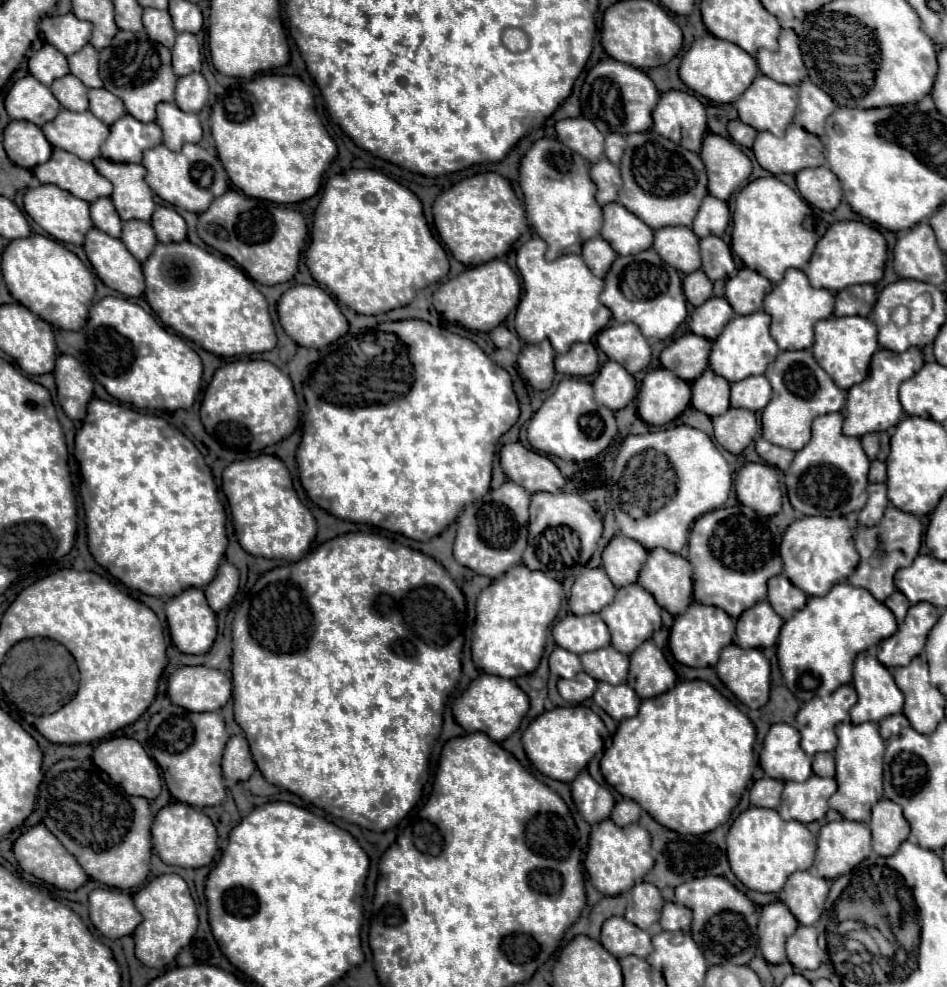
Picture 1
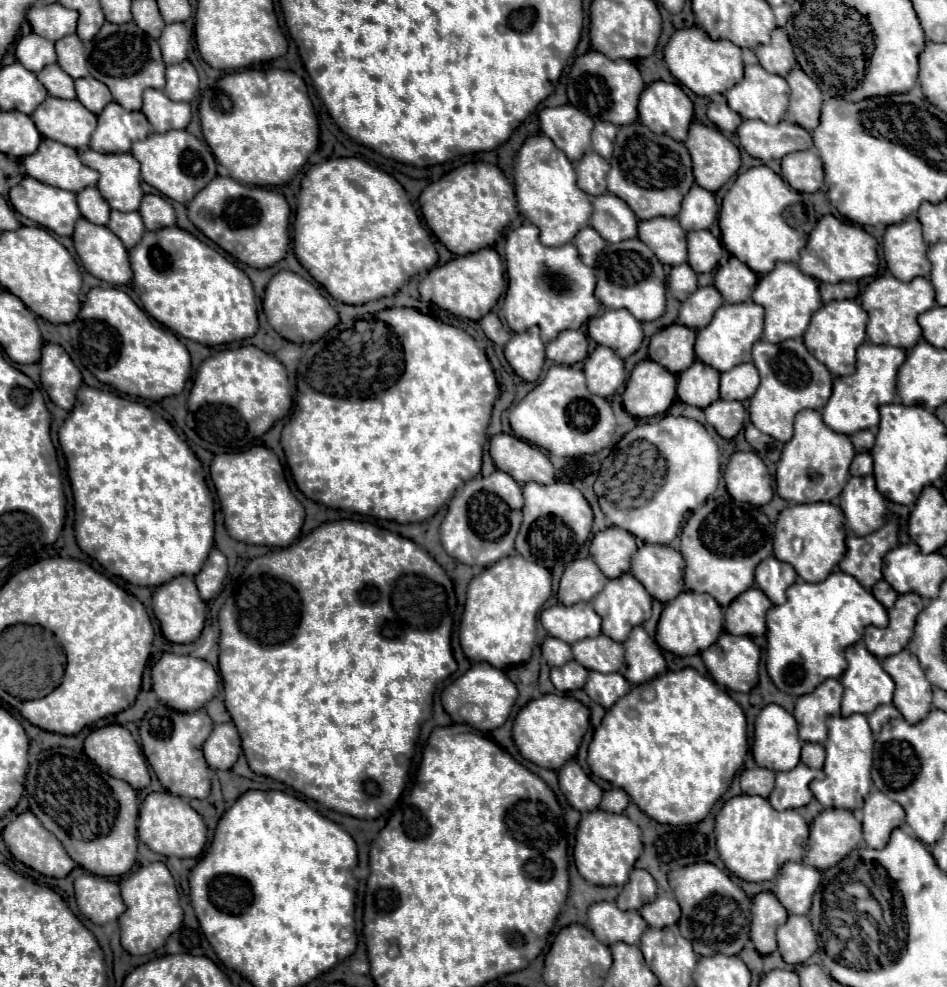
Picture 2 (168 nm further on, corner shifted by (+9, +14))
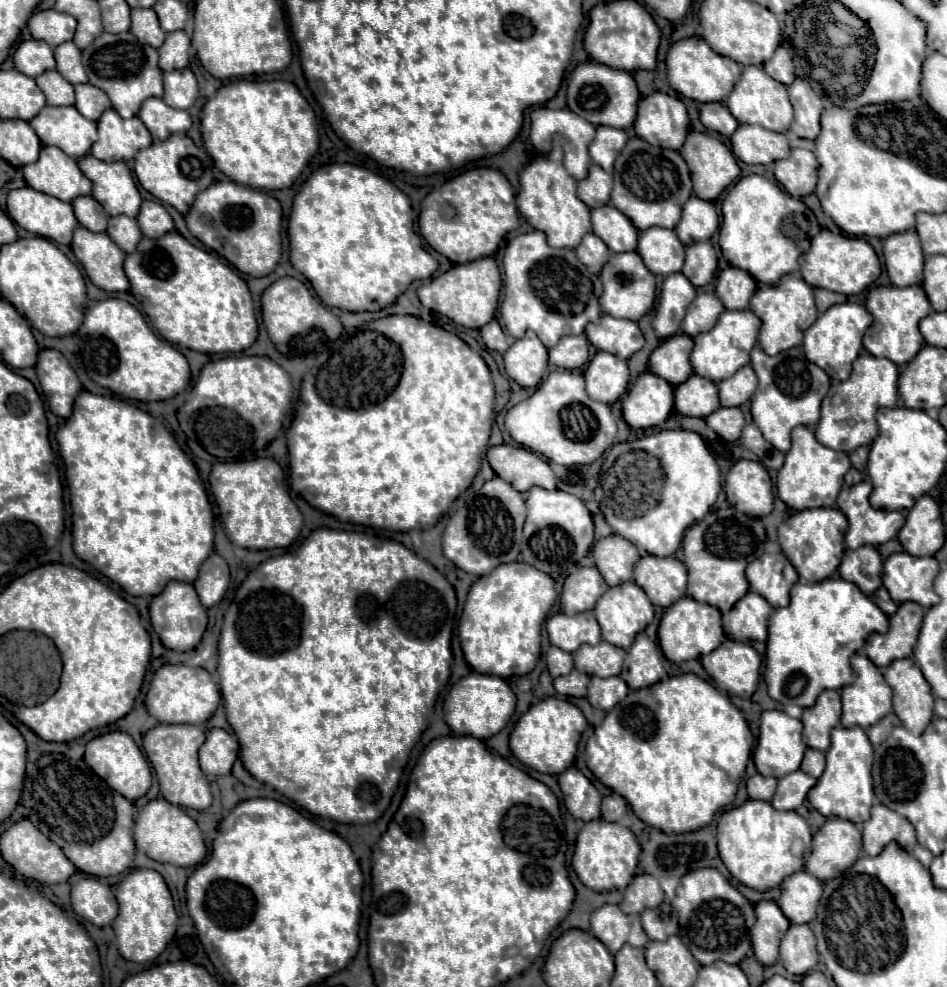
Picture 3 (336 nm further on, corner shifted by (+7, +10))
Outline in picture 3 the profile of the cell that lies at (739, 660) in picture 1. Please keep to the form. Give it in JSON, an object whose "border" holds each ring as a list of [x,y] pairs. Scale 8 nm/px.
{"border":[[[726,638],[714,652],[702,656],[700,662],[720,690],[740,698],[754,694],[762,660],[752,646]]]}

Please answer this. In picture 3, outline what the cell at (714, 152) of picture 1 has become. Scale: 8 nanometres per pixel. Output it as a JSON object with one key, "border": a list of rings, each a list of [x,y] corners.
{"border":[[[690,132],[688,138],[686,138],[686,144],[680,150],[680,154],[690,168],[694,194],[702,200],[716,200],[722,194],[722,190],[726,190],[740,176],[740,168],[736,164],[736,158],[732,156],[732,152],[720,140],[716,140],[708,134]]]}

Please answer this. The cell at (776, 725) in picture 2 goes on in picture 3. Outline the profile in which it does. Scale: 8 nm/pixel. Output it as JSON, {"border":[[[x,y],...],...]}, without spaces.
{"border":[[[782,710],[762,712],[758,746],[754,750],[754,764],[762,776],[782,778],[782,776],[798,770],[802,756],[804,756],[804,750],[806,750],[806,744],[802,742],[802,722],[800,720],[788,716]]]}

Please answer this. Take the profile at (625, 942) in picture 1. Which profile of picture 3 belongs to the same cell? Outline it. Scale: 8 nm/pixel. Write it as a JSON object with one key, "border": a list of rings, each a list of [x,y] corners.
{"border":[[[604,904],[590,916],[590,932],[606,944],[606,948],[616,954],[624,944],[644,948],[648,936],[644,934],[638,916],[624,914],[616,904]]]}

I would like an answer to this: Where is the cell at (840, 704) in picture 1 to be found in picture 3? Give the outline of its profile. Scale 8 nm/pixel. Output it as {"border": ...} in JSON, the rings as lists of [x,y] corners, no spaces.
{"border":[[[824,690],[812,708],[804,708],[804,744],[808,748],[826,752],[830,748],[830,730],[840,724],[842,702],[836,690]]]}

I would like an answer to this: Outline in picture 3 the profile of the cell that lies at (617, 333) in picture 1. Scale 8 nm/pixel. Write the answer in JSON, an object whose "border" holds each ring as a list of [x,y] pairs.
{"border":[[[602,314],[596,324],[586,326],[586,338],[598,350],[610,352],[618,358],[630,358],[644,346],[644,336],[636,322]]]}

